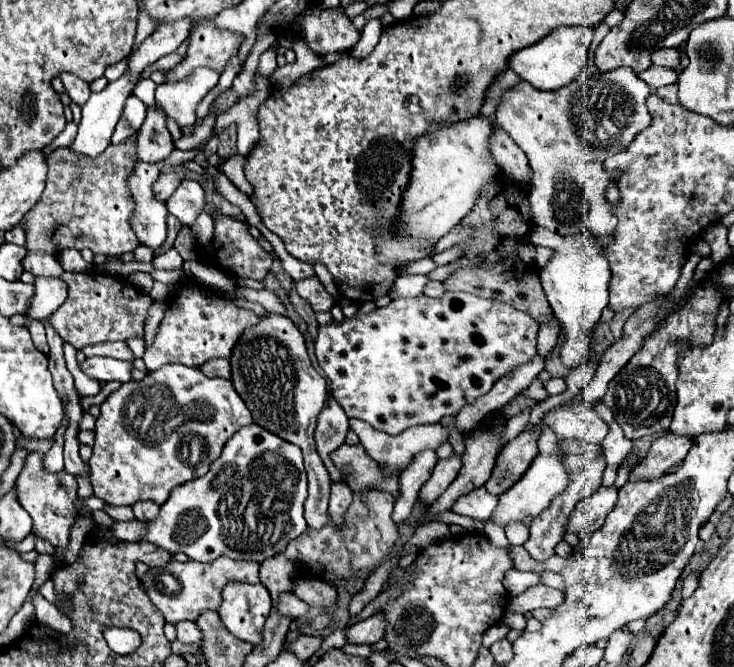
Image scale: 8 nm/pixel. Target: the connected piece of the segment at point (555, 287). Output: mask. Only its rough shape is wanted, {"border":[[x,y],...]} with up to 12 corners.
{"border":[[534,227],[556,249],[538,275],[562,323],[560,361],[578,369],[608,305],[608,261],[594,235]]}

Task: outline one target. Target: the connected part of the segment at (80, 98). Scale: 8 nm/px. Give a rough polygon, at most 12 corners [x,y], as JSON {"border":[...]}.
{"border":[[60,73],[66,93],[78,105],[90,97],[90,85],[72,73]]}

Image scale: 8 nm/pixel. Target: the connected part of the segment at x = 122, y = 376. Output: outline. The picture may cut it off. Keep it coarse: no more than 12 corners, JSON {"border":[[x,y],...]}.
{"border":[[90,357],[80,367],[100,383],[132,381],[132,361]]}

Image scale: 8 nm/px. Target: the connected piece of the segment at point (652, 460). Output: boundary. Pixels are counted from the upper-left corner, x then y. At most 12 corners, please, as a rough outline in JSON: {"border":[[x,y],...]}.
{"border":[[666,433],[630,479],[652,479],[680,463],[690,438]]}

